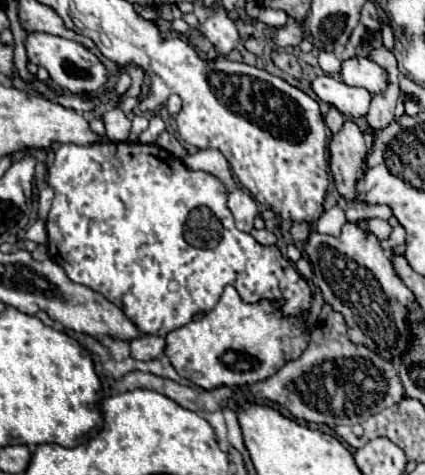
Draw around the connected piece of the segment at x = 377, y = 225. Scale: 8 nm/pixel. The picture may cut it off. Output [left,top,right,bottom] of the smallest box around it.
[368,220,392,240]

